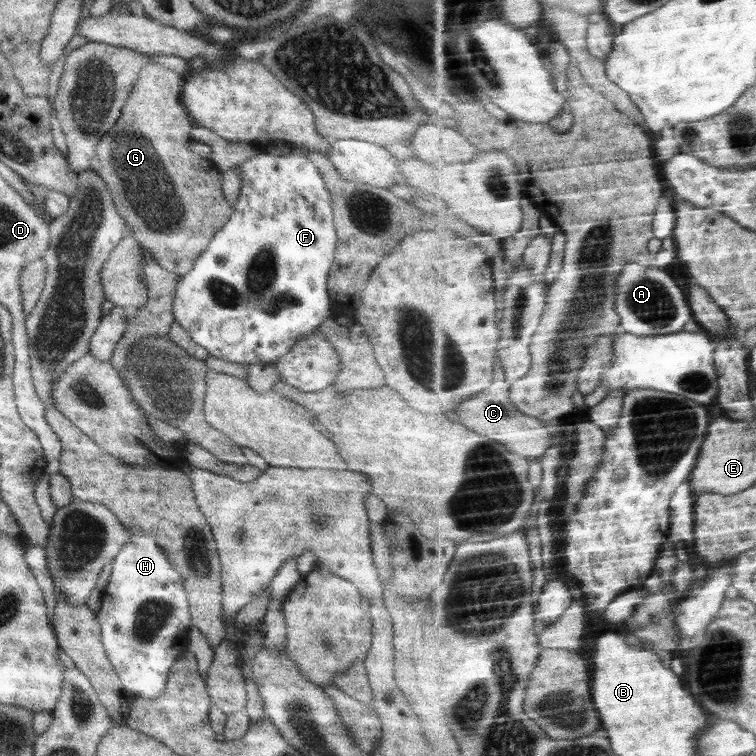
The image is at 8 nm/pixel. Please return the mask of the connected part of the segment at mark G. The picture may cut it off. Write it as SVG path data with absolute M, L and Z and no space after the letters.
M152 61L144 65L131 85L118 123L108 129L96 144L100 160L98 176L106 182L117 214L131 230L134 238L152 254L152 258L178 277L188 274L195 260L206 250L211 238L230 219L233 206L222 192L220 169L212 159L196 155L191 150L195 140L190 130L196 126L181 102L184 78L168 67Z

